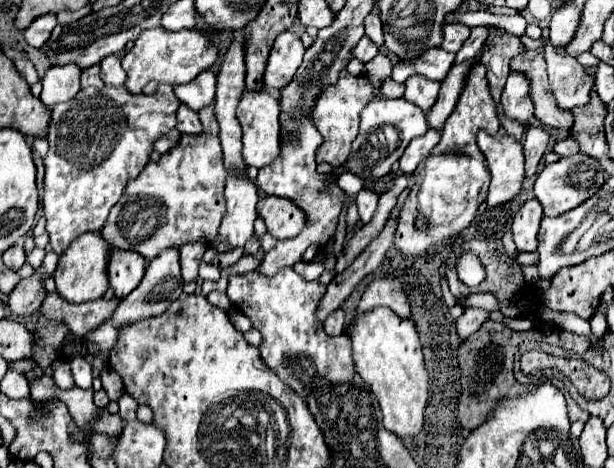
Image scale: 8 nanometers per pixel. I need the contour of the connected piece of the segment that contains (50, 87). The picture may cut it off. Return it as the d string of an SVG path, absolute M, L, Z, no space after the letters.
M67 63L67 65L55 65L51 67L45 77L43 77L43 91L41 91L41 101L47 107L53 107L57 103L69 101L77 95L77 91L81 89L79 85L79 75L81 75L81 67L75 63Z

